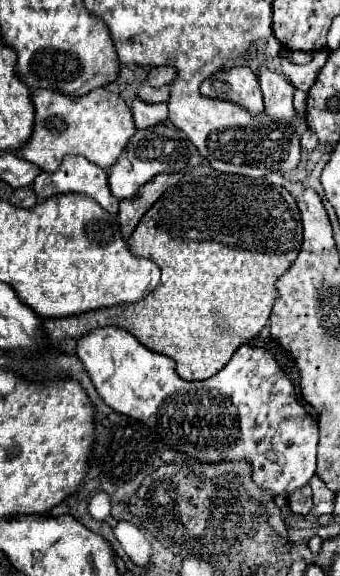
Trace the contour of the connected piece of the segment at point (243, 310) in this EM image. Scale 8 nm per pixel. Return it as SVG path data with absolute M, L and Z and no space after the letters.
M187 176L153 204L129 238L129 250L133 254L151 258L161 268L161 282L157 288L139 302L89 310L67 318L45 318L41 320L45 338L49 342L59 342L63 338L79 338L95 328L119 326L131 330L149 350L173 358L183 380L207 380L231 360L239 346L247 344L267 326L271 308L277 300L275 282L295 262L301 240L303 228L297 202L287 190L269 188L269 184L235 188L233 184L223 186L211 178L197 180Z

